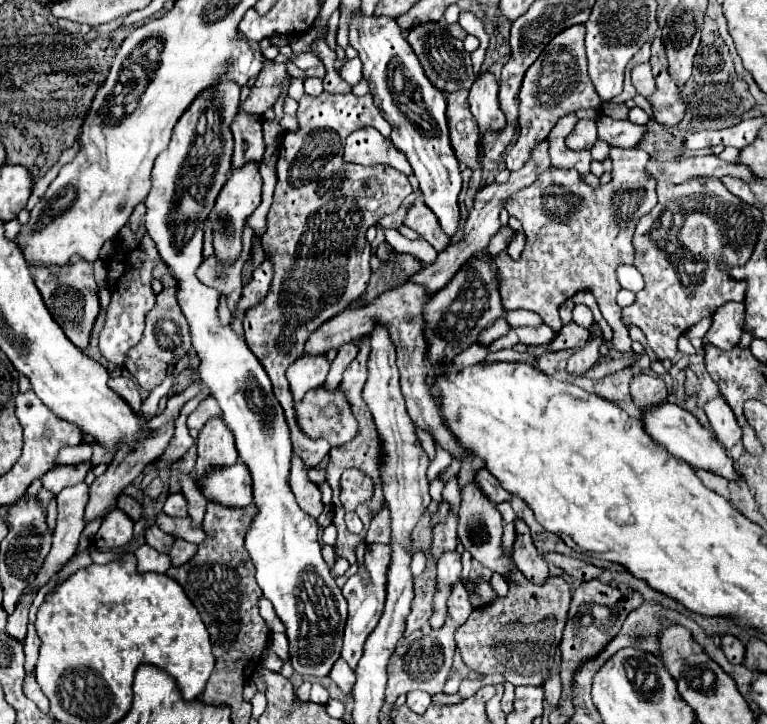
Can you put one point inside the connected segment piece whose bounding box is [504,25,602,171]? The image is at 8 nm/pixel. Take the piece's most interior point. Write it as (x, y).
(557, 83)

